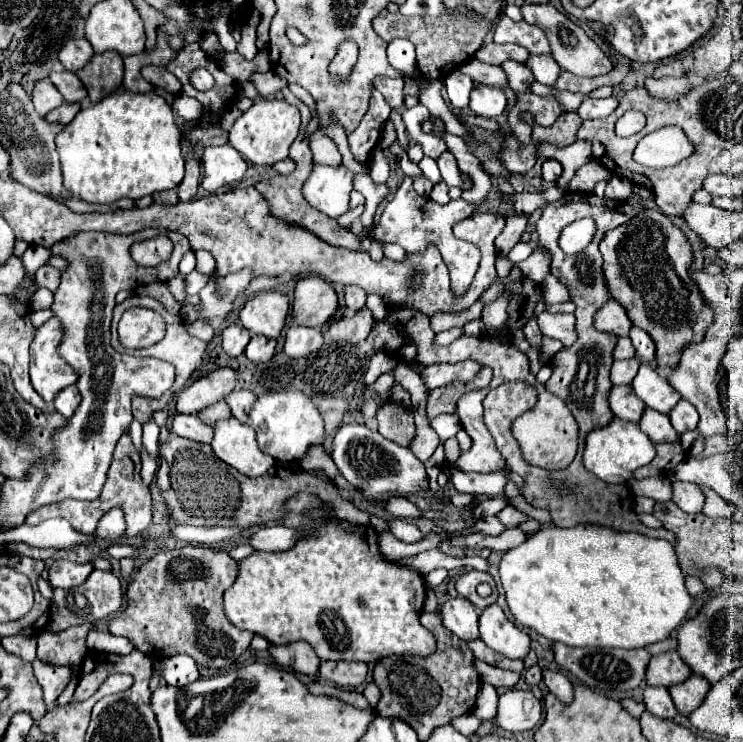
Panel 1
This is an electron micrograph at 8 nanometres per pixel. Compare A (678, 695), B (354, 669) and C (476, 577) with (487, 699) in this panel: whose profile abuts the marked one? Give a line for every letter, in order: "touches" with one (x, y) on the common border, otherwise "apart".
A: apart
B: apart
C: apart

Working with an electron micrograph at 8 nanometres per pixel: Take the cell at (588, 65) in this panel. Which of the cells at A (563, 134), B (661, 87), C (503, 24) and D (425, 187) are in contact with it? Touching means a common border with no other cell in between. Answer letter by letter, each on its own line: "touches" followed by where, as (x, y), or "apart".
A: apart
B: apart
C: touches (543, 32)
D: apart

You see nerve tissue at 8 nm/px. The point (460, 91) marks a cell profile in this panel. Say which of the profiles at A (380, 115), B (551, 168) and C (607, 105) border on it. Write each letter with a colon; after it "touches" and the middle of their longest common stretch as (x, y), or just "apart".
A: apart
B: apart
C: apart

